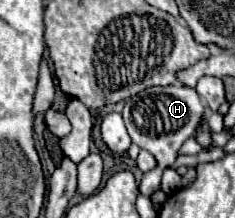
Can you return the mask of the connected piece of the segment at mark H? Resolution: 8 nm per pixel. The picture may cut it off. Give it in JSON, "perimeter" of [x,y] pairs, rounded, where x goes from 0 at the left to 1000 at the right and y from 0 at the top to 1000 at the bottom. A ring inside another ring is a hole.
{"perimeter":[[[651,394],[532,459],[523,550],[557,642],[591,679],[643,697],[685,771],[719,771],[745,752],[779,651],[804,624],[830,624],[830,606],[855,587],[855,560],[872,560],[872,486],[813,394]]]}

